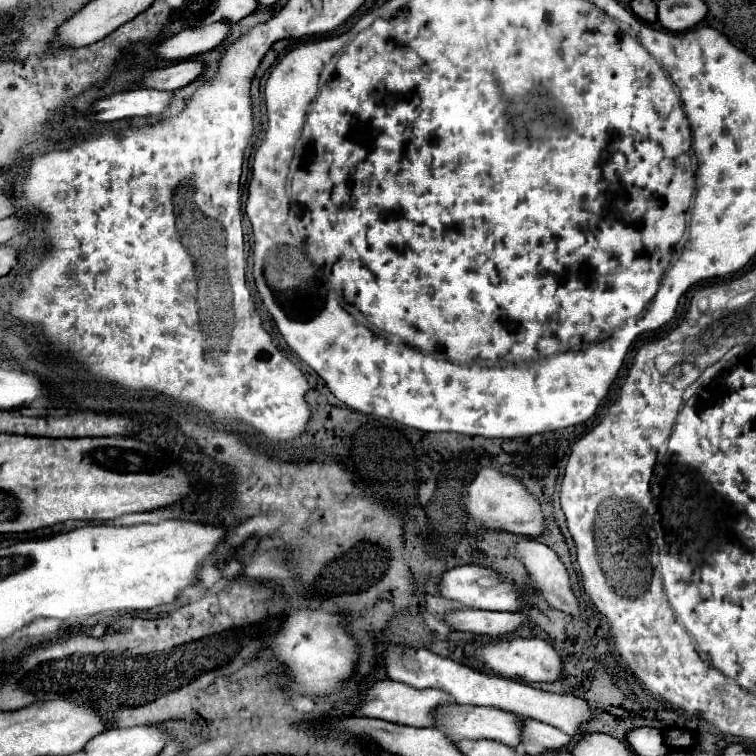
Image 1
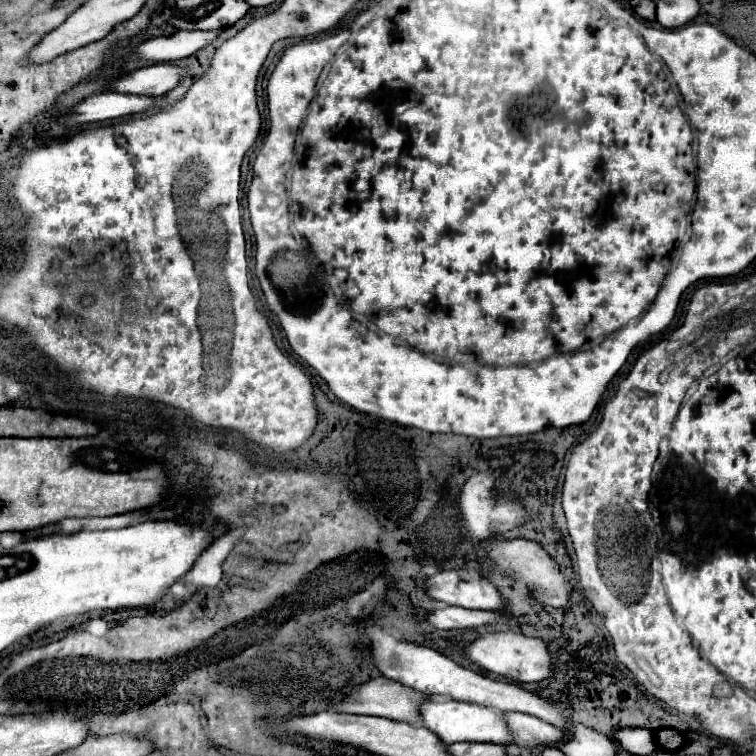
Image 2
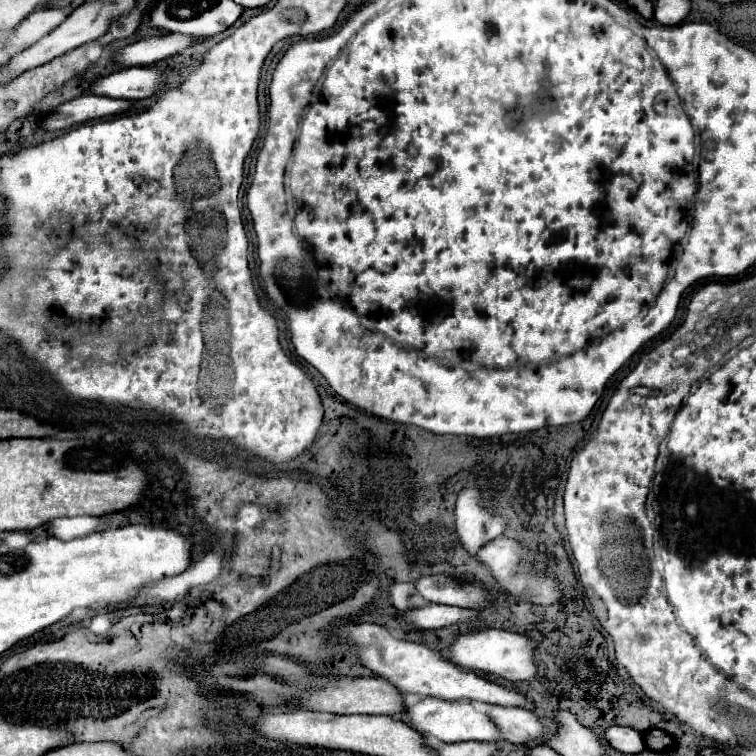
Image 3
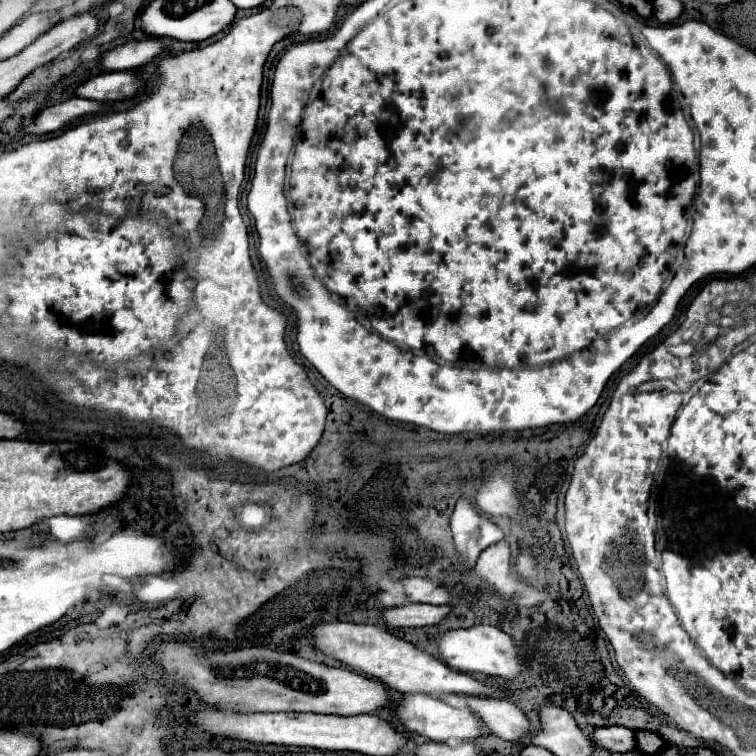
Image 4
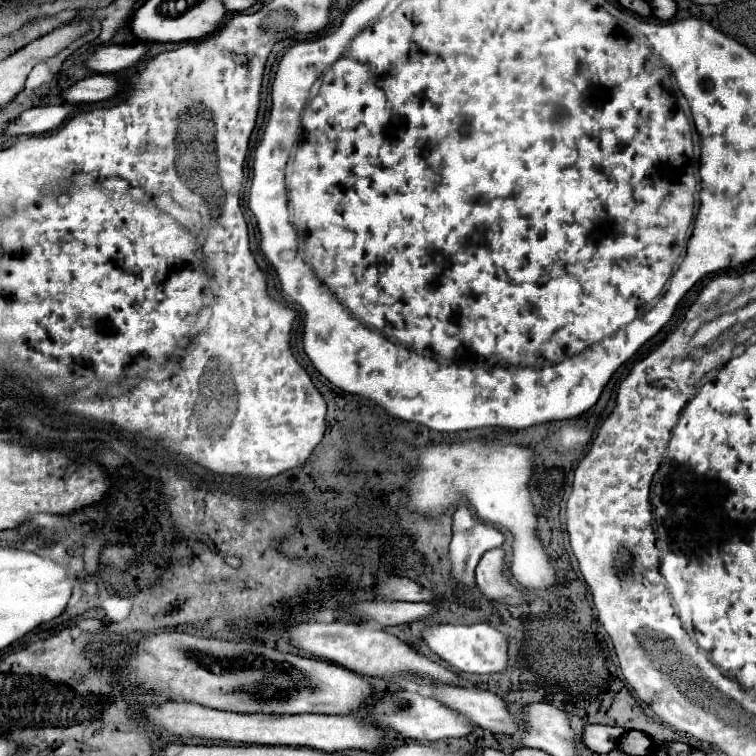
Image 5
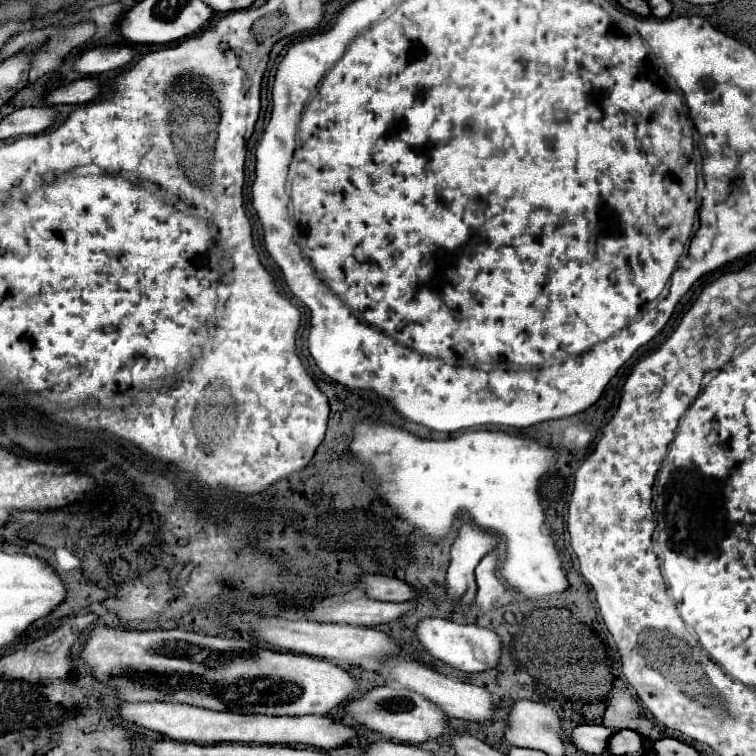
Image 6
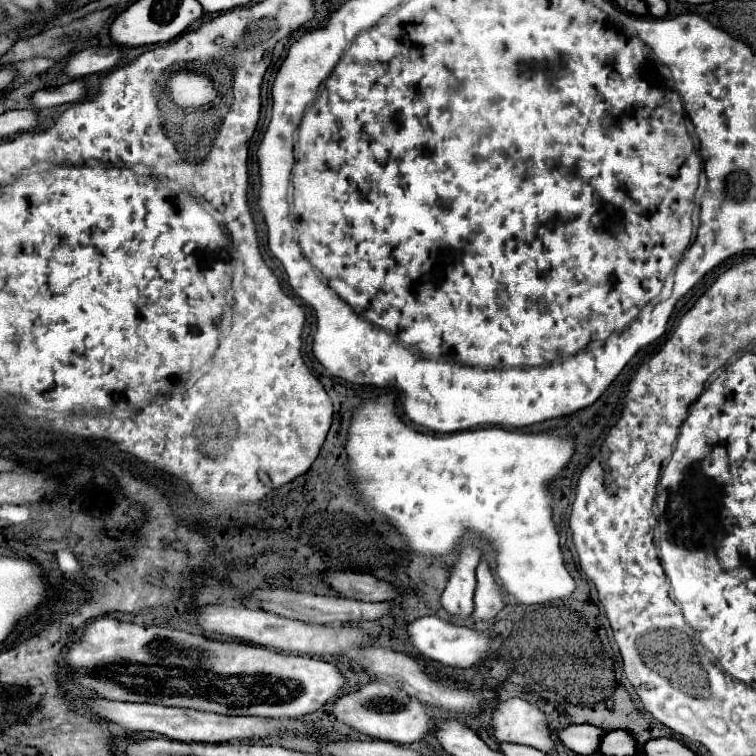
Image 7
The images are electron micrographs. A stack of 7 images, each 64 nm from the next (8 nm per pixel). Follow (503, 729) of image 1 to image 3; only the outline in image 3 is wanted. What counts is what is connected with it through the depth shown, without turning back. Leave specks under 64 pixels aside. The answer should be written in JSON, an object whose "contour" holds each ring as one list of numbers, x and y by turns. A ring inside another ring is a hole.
{"contour":[[422,698,416,704,412,704,408,710,410,724,424,736,432,740,442,742,464,742,464,740,480,740,480,742,496,742,502,740,502,734,496,726,492,726,492,720,474,704,470,702,448,702,440,698]]}

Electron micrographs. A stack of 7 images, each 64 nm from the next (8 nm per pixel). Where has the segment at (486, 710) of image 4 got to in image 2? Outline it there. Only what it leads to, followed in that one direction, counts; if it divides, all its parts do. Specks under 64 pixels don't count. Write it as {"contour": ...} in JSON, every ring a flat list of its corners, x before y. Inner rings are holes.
{"contour":[[502,712,508,732,512,734,512,742,518,746,556,746,566,738,562,730,556,726,530,716,530,714,520,714,520,712]]}

